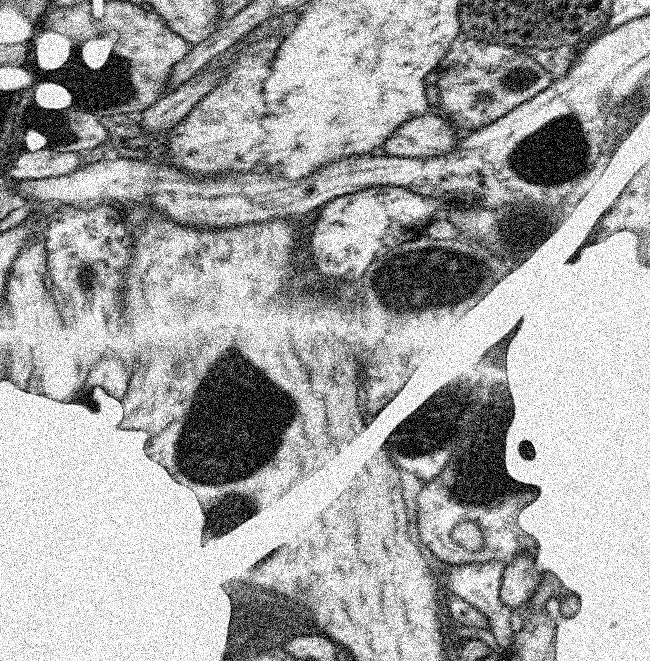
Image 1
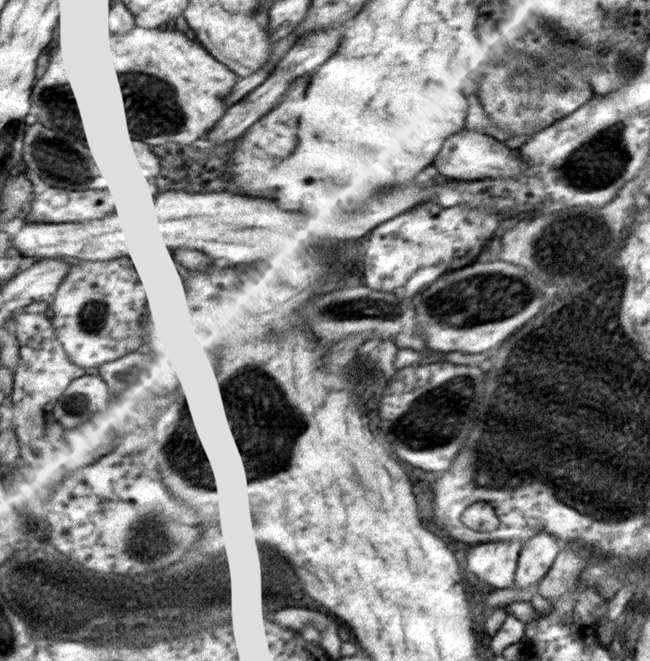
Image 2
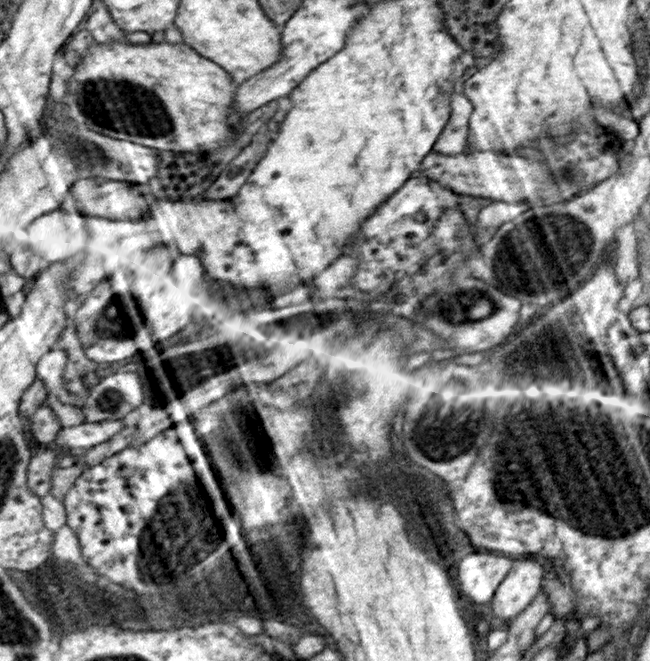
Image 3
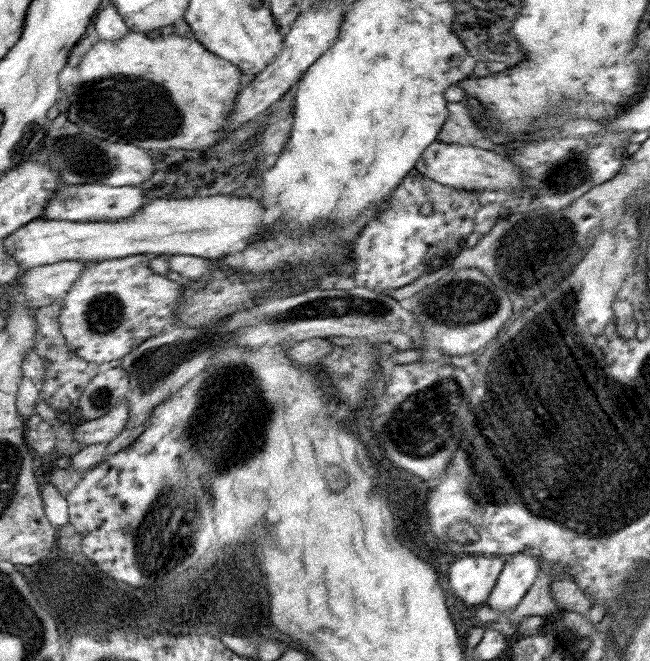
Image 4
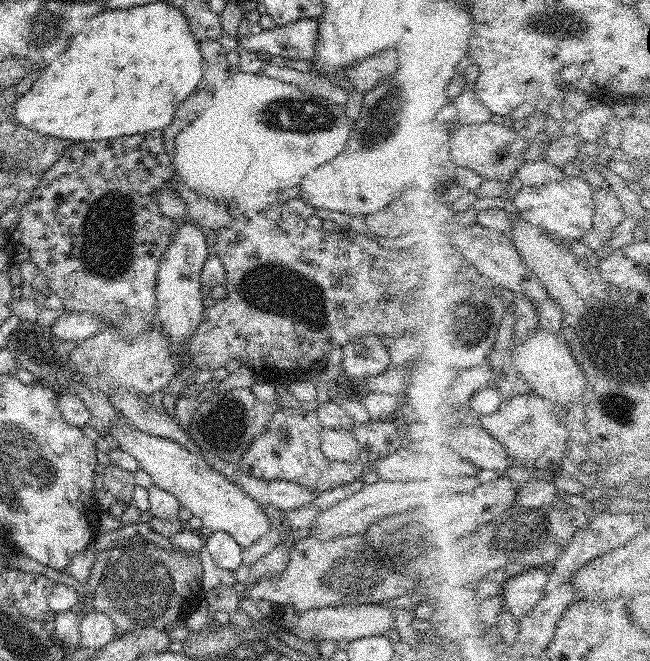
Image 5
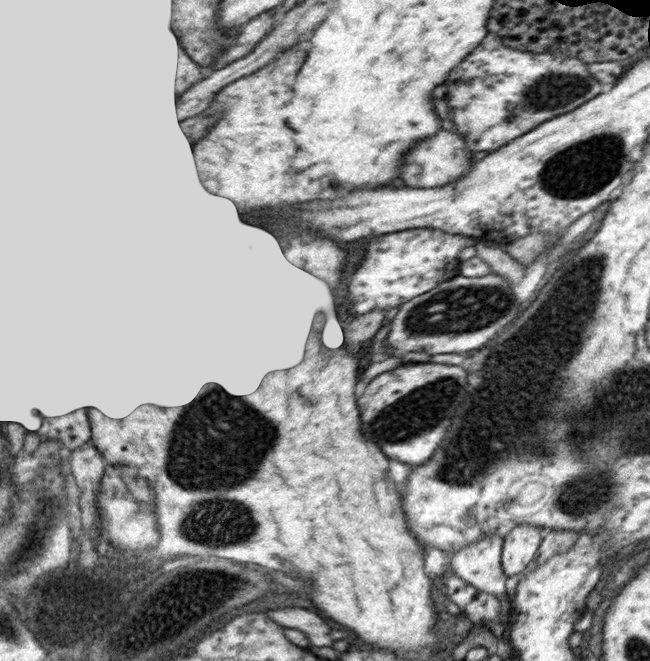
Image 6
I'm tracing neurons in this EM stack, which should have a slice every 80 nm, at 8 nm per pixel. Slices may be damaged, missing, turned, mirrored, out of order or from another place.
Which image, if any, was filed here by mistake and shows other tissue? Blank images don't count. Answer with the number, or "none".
5

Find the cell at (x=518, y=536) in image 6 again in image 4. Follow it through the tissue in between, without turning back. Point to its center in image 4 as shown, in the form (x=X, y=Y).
(x=518, y=574)

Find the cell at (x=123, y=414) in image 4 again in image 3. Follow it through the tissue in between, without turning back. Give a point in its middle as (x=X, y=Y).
(x=89, y=434)

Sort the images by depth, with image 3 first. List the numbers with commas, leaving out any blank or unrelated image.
3, 4, 2, 1, 6

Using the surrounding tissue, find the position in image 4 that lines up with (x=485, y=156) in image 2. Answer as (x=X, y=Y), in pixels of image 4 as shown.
(x=459, y=160)

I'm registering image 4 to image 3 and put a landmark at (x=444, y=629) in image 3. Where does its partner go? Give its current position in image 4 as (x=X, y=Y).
(x=438, y=636)

